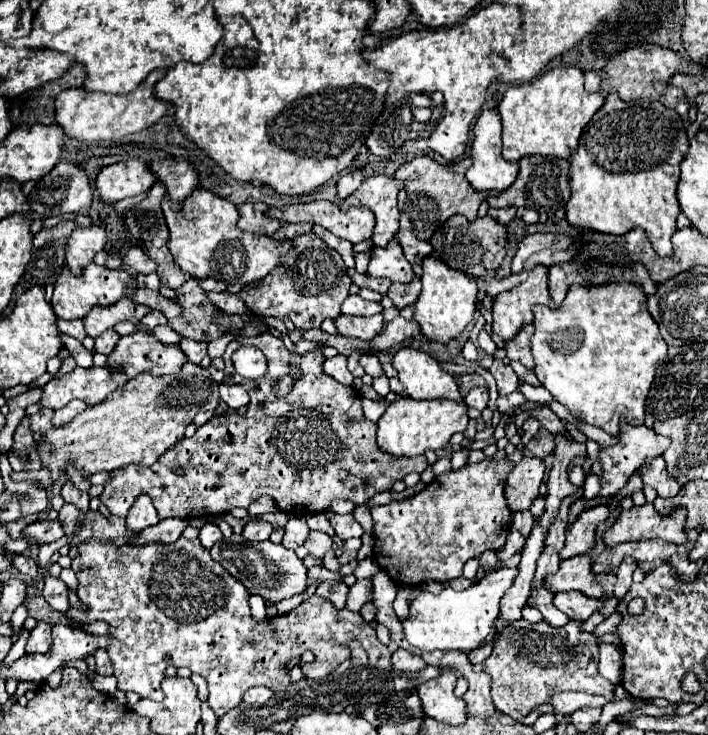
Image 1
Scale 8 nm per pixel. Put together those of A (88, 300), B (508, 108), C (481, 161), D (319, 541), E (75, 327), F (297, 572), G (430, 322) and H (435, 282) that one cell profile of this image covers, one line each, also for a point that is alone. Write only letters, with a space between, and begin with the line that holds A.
A
B
C
D
E
F
G H

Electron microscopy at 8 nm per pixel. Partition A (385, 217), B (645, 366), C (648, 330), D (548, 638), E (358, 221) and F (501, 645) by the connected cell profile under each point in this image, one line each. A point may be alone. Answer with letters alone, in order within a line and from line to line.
A
B C
D F
E

